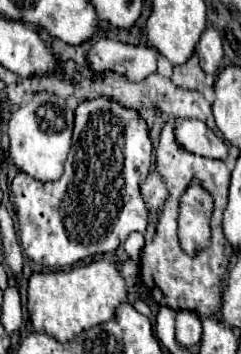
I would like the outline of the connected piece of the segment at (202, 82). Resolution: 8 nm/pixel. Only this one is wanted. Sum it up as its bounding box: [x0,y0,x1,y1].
[171,54,215,92]

